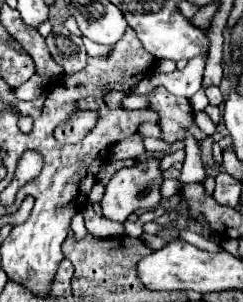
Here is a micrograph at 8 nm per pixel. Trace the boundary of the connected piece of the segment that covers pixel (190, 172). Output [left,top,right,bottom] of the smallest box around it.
[177,134,205,192]

